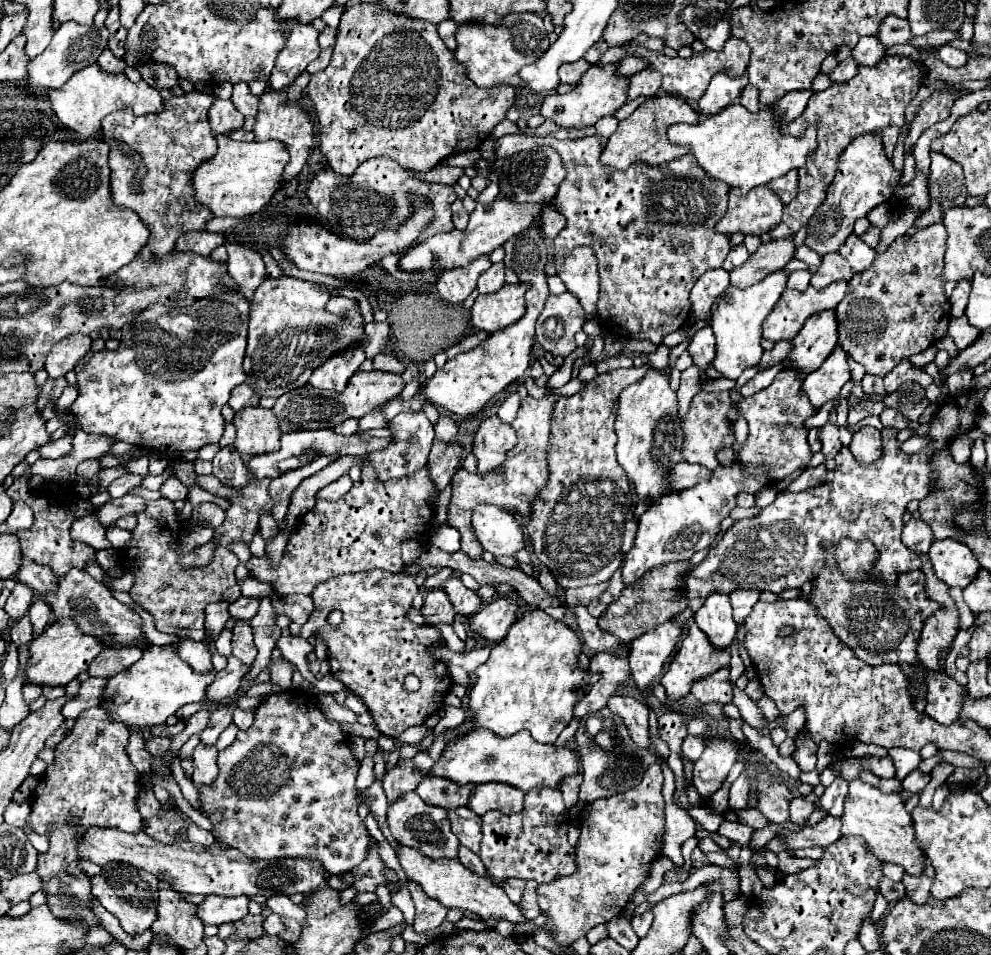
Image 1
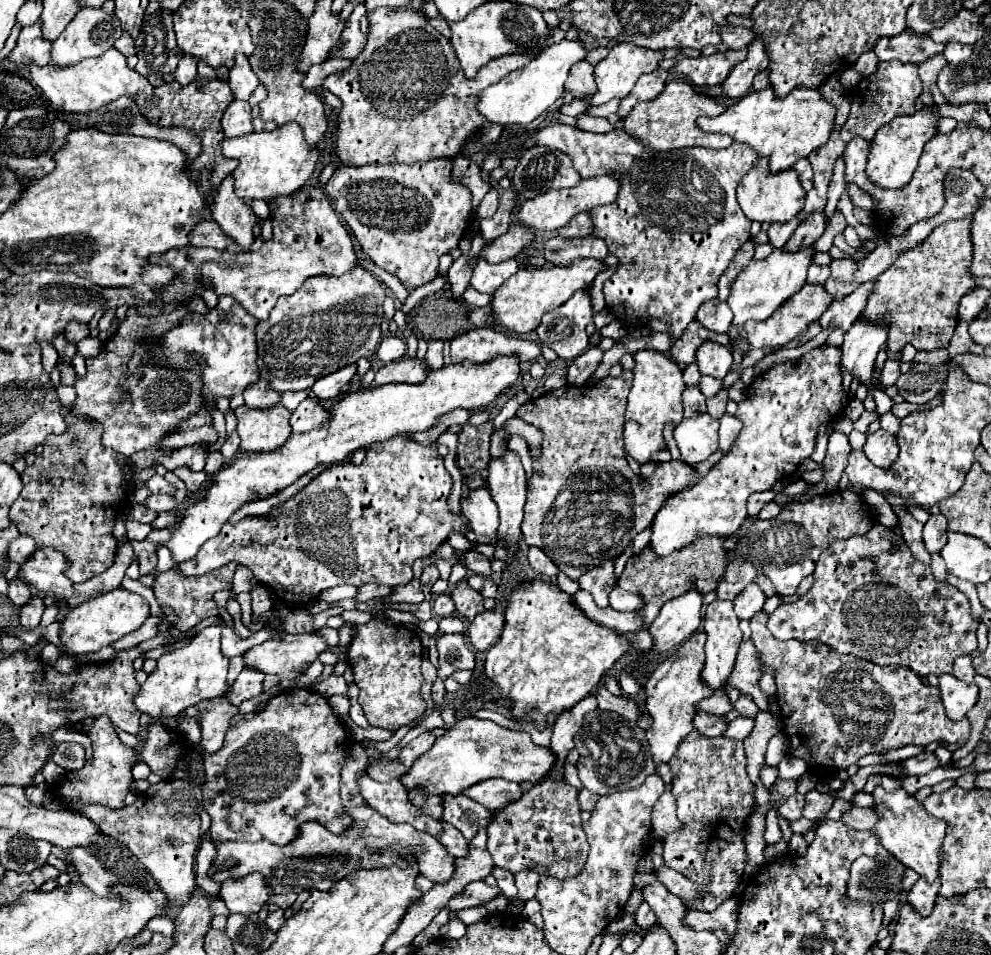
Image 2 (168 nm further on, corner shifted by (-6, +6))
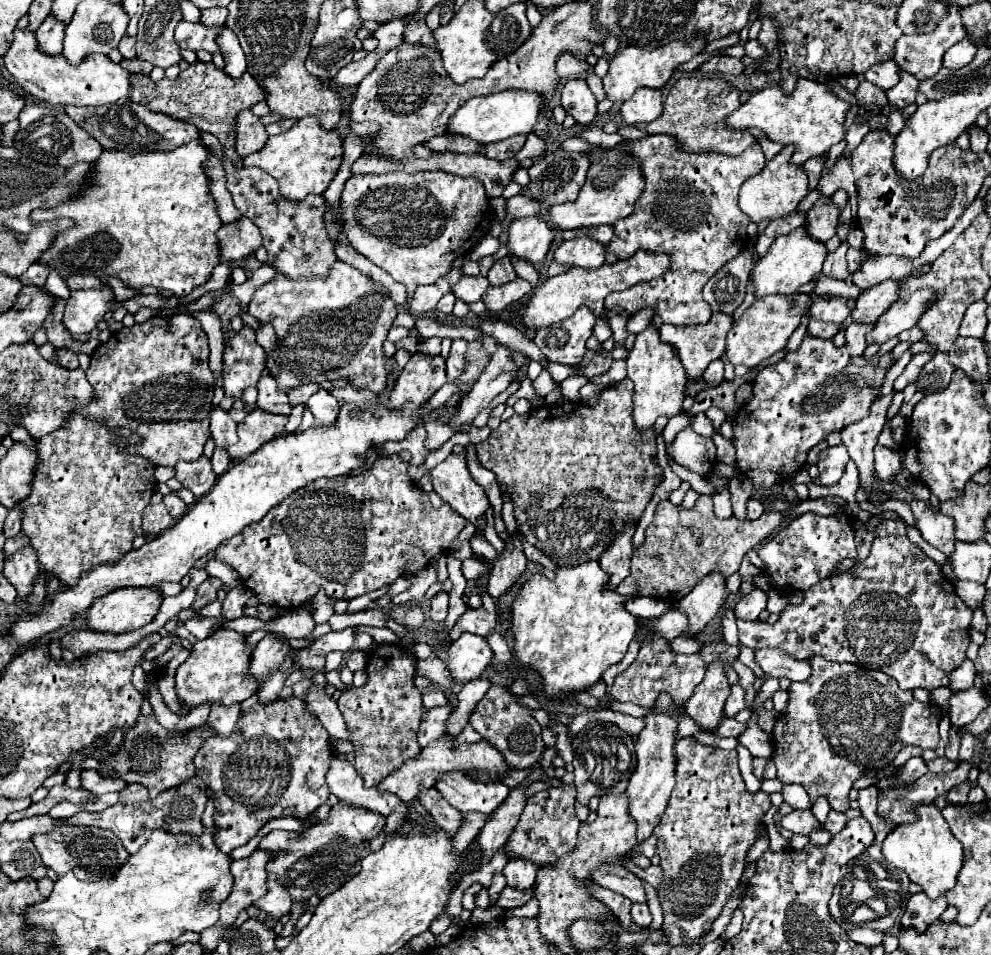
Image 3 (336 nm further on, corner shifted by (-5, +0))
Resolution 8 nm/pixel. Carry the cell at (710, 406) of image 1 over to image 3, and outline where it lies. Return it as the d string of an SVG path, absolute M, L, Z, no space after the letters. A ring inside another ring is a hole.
M683 428L673 444L669 446L667 454L681 466L705 476L717 464L717 452L711 438L697 434L691 428Z

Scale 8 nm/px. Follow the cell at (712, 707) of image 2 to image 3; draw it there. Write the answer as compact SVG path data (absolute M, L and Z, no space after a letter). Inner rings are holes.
M733 684L733 686L731 686L731 694L729 694L729 698L727 698L727 702L725 702L725 708L723 708L723 712L725 712L727 718L735 716L737 712L741 712L741 710L745 708L743 696L745 696L743 688L741 688L739 684Z

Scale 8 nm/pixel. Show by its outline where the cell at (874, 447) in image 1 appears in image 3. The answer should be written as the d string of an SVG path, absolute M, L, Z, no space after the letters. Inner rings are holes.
M875 446L875 470L877 476L885 482L895 482L895 476L901 472L901 458L897 450L891 450L887 446Z

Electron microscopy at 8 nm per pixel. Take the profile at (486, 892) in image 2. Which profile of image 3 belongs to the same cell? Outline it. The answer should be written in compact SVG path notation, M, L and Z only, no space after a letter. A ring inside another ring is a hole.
M507 886L507 888L499 894L495 906L499 906L499 908L515 908L515 906L525 904L529 898L531 898L531 890L529 890L529 892L519 892L519 890Z

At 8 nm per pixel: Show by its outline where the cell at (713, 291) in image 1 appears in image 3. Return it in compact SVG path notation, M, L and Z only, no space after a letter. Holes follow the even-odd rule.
M713 312L707 324L677 328L663 324L659 328L661 340L665 344L673 344L679 350L679 358L687 370L689 378L701 378L703 368L711 360L717 360L725 350L727 332L733 326L731 314Z

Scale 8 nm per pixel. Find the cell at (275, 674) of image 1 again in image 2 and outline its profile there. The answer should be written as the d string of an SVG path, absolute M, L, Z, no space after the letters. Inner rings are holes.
M284 634L244 654L246 666L280 678L296 678L328 648L318 634Z

